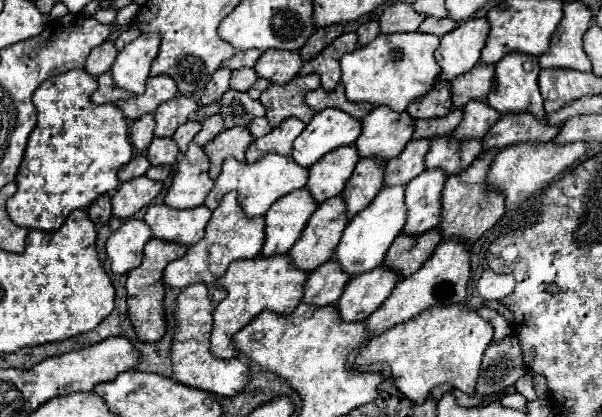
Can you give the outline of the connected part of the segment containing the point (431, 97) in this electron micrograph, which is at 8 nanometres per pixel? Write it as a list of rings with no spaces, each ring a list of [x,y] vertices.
[[[438,80],[438,84],[434,86],[434,90],[430,94],[426,94],[424,98],[412,102],[406,112],[414,118],[414,120],[420,120],[420,118],[442,118],[450,112],[450,82],[444,82],[444,80]]]

